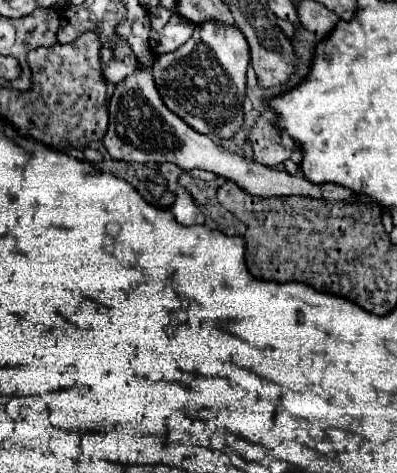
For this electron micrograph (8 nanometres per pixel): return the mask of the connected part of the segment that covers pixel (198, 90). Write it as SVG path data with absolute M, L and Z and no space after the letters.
M207 20L197 24L191 40L177 52L155 58L155 84L167 108L201 134L231 138L243 126L241 104L245 98L245 74L249 68L249 44L237 26Z

